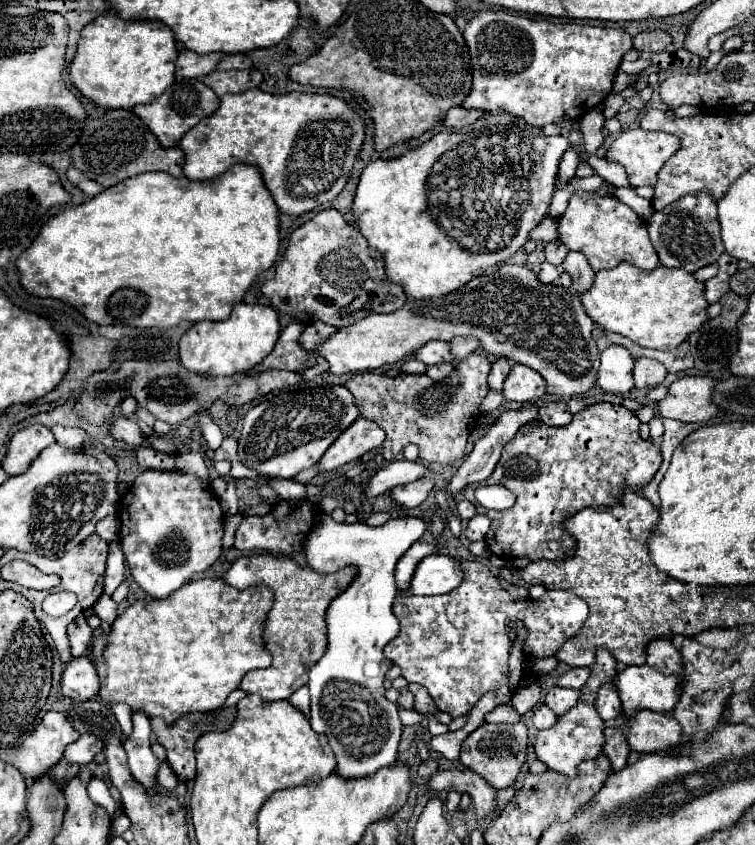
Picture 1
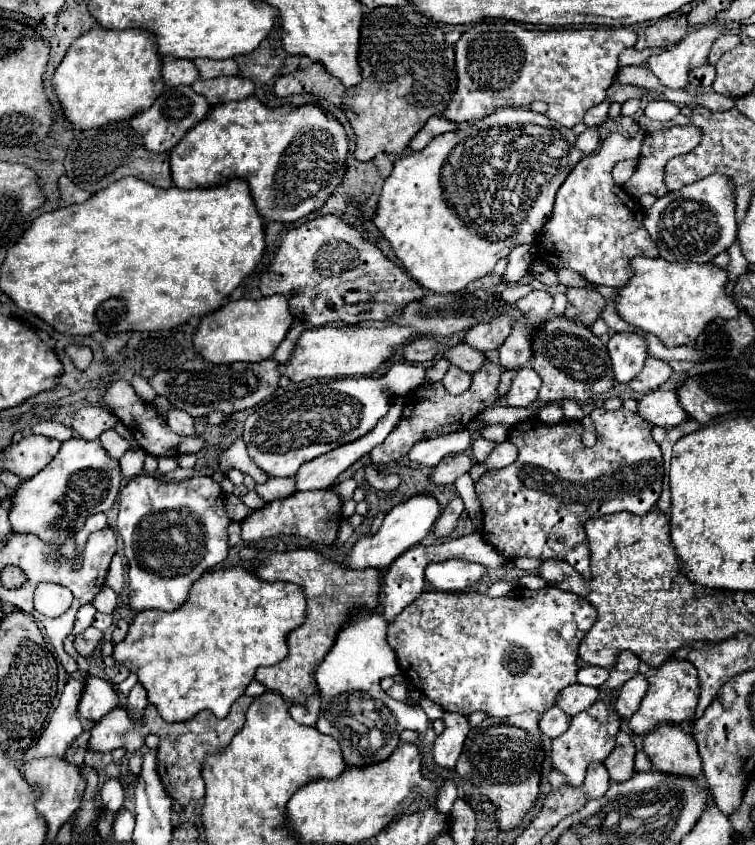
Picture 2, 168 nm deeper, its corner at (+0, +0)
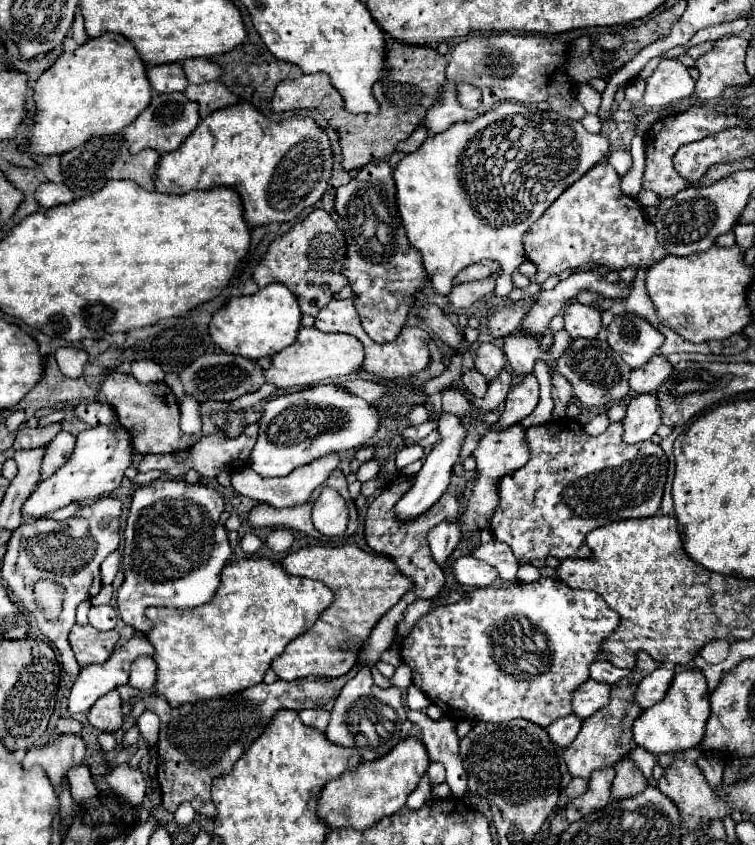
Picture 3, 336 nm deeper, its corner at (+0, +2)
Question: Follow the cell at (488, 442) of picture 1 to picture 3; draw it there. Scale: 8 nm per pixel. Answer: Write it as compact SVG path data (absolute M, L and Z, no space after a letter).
M441 521L427 533L427 541L433 553L433 559L443 567L447 557L453 553L461 539L459 521Z

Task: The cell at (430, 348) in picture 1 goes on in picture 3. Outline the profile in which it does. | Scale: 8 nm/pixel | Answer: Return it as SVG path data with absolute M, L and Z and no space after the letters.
M481 343L473 353L475 369L487 379L493 379L505 367L505 363L505 355L495 343Z

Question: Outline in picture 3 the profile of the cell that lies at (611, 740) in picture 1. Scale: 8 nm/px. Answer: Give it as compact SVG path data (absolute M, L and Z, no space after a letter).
M627 753L613 767L615 767L615 781L613 781L613 787L611 787L611 799L629 797L629 795L635 795L635 793L645 789L647 779L643 777L641 769L631 759L631 753Z

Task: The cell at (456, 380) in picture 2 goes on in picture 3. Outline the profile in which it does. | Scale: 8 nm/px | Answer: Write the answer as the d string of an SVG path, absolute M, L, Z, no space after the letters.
M467 369L461 375L461 385L475 397L483 397L483 393L487 391L487 379L475 371L475 369Z

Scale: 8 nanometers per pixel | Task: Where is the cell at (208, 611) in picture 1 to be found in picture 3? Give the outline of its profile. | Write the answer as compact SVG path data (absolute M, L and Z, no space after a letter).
M259 557L237 559L223 567L221 583L213 599L201 607L193 609L159 609L149 607L145 611L147 619L153 623L151 631L143 637L153 645L153 661L157 665L155 695L169 701L171 707L183 703L197 703L215 697L227 697L253 687L263 681L269 663L279 657L287 643L309 631L319 619L323 609L333 601L333 593L321 583L305 577L293 577L281 569L279 563Z

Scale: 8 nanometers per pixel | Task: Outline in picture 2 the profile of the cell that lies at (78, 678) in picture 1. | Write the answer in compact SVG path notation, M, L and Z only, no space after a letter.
M87 677L87 685L79 703L79 717L87 721L97 721L115 707L119 707L119 697L113 685L99 677Z

